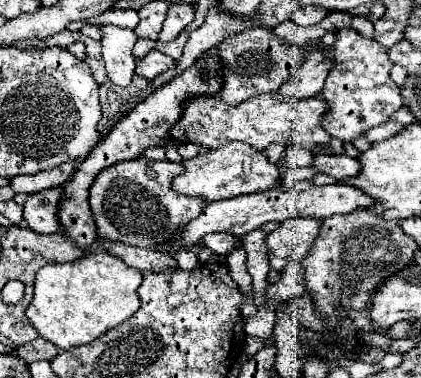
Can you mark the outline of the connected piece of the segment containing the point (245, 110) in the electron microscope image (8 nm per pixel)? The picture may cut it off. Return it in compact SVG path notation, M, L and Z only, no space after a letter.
M277 92L261 94L241 102L237 106L229 106L219 98L193 98L187 102L185 114L171 128L171 140L177 142L197 142L207 148L221 148L227 142L247 142L255 150L265 150L269 144L283 146L299 146L305 150L319 150L319 154L331 154L329 142L331 136L323 130L321 120L329 112L323 96L317 94L307 100L295 100L291 96L283 96Z

